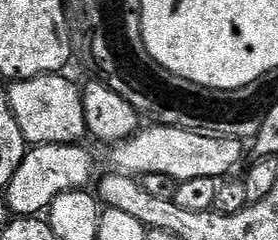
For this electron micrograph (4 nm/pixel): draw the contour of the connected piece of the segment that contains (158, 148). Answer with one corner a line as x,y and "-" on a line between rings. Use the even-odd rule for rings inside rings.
147,125
142,129
116,143
110,148
111,159
115,162
114,170
119,173
126,173
132,177
140,177
145,174
168,174
169,177
178,180
179,183
193,181
193,177
213,177
222,180
230,176
231,171
239,163
243,155
244,144
238,139
218,139
217,137
201,137
201,133
186,131
180,127
165,127
162,125

